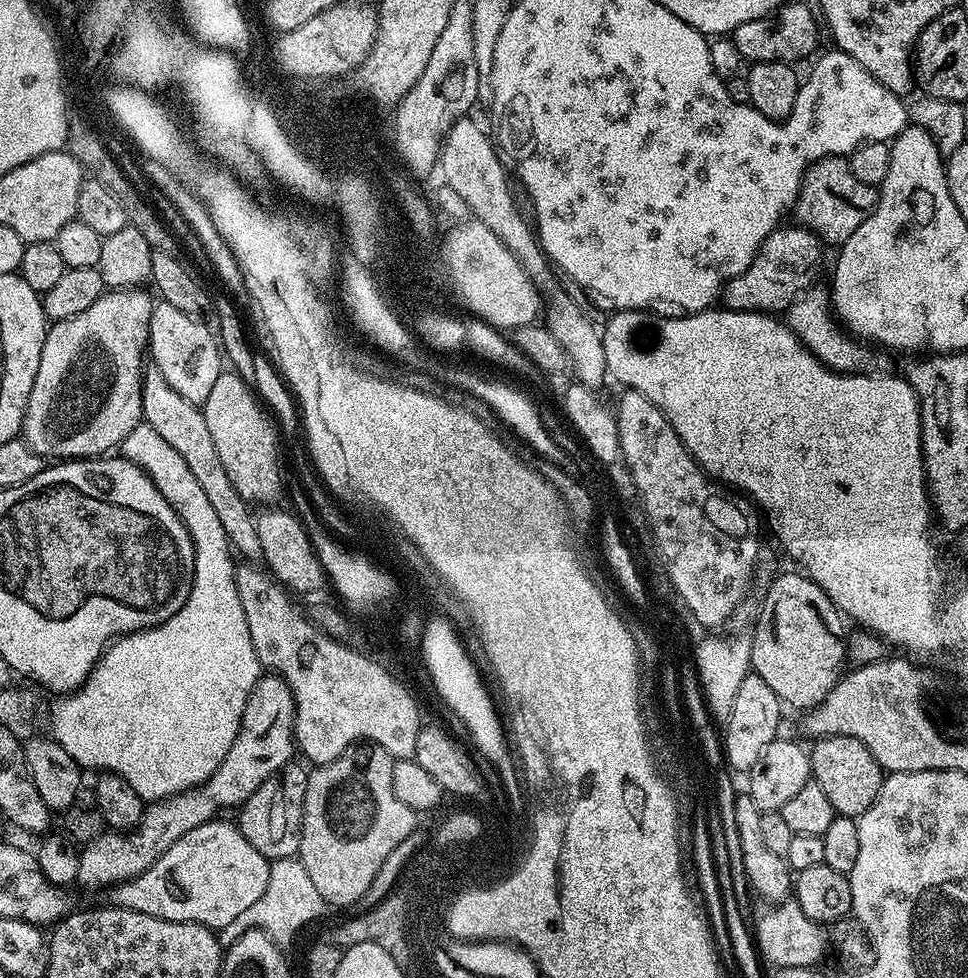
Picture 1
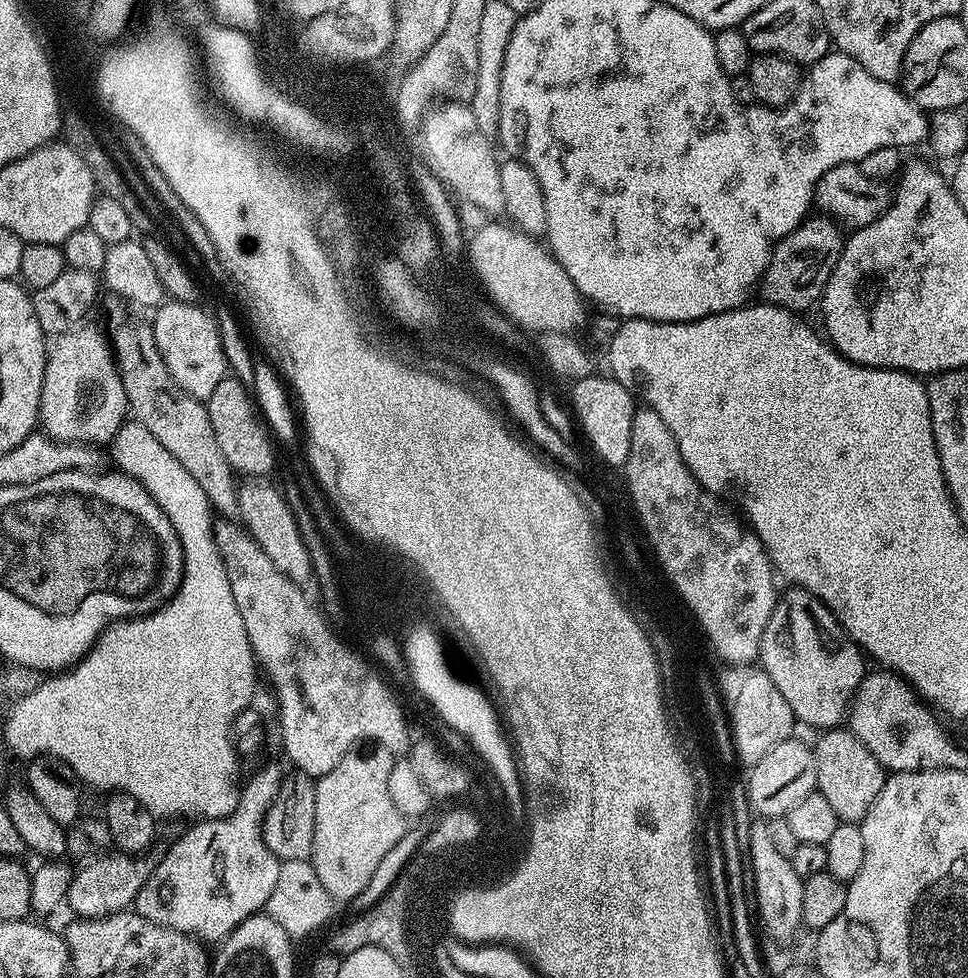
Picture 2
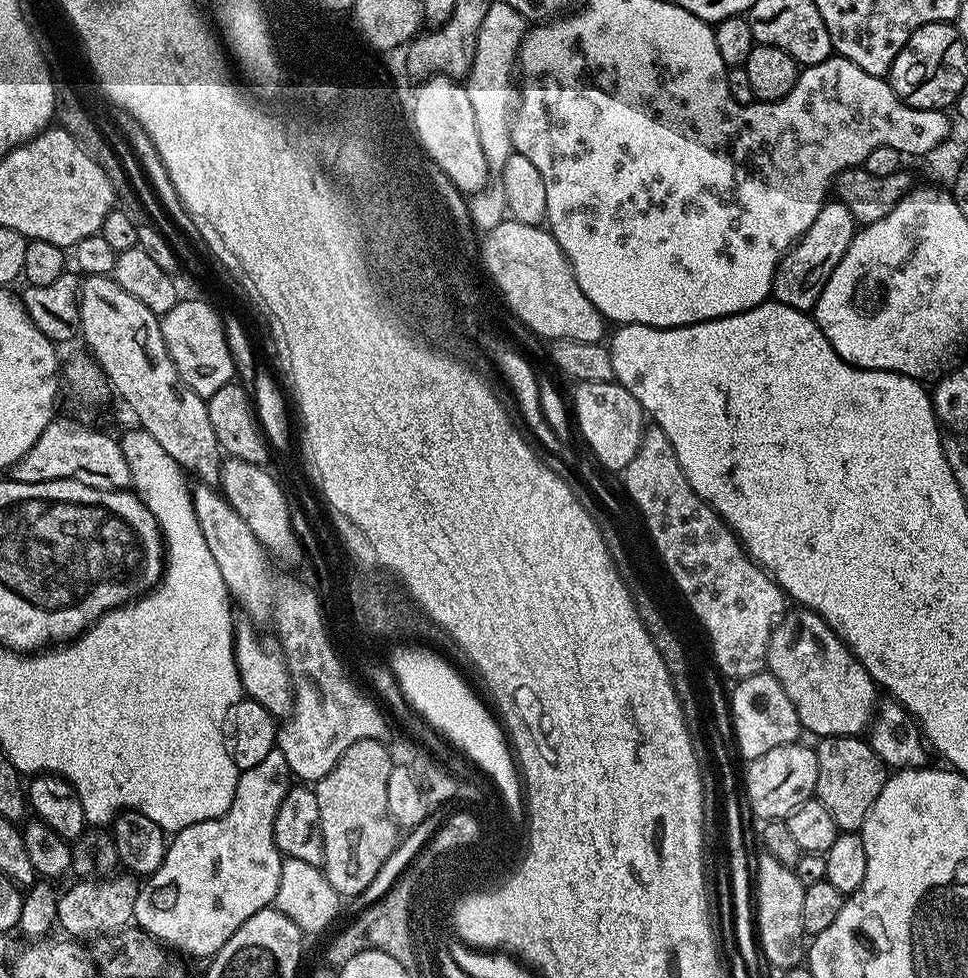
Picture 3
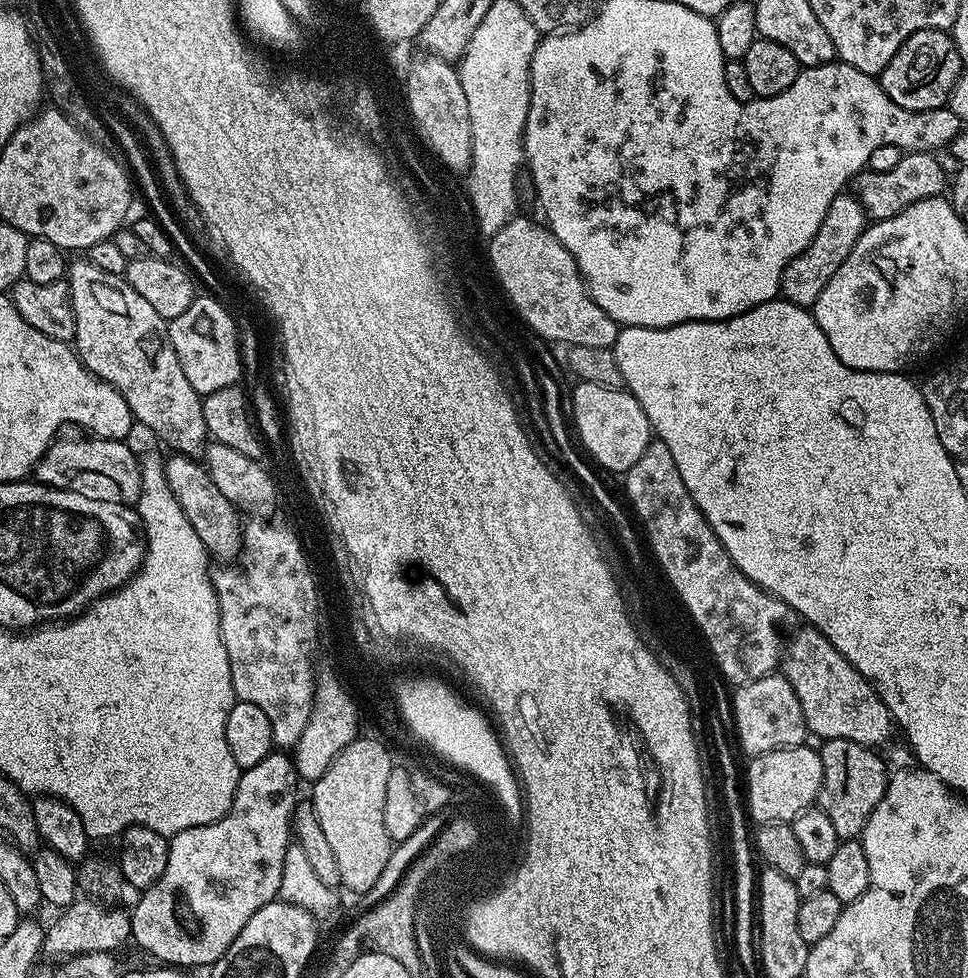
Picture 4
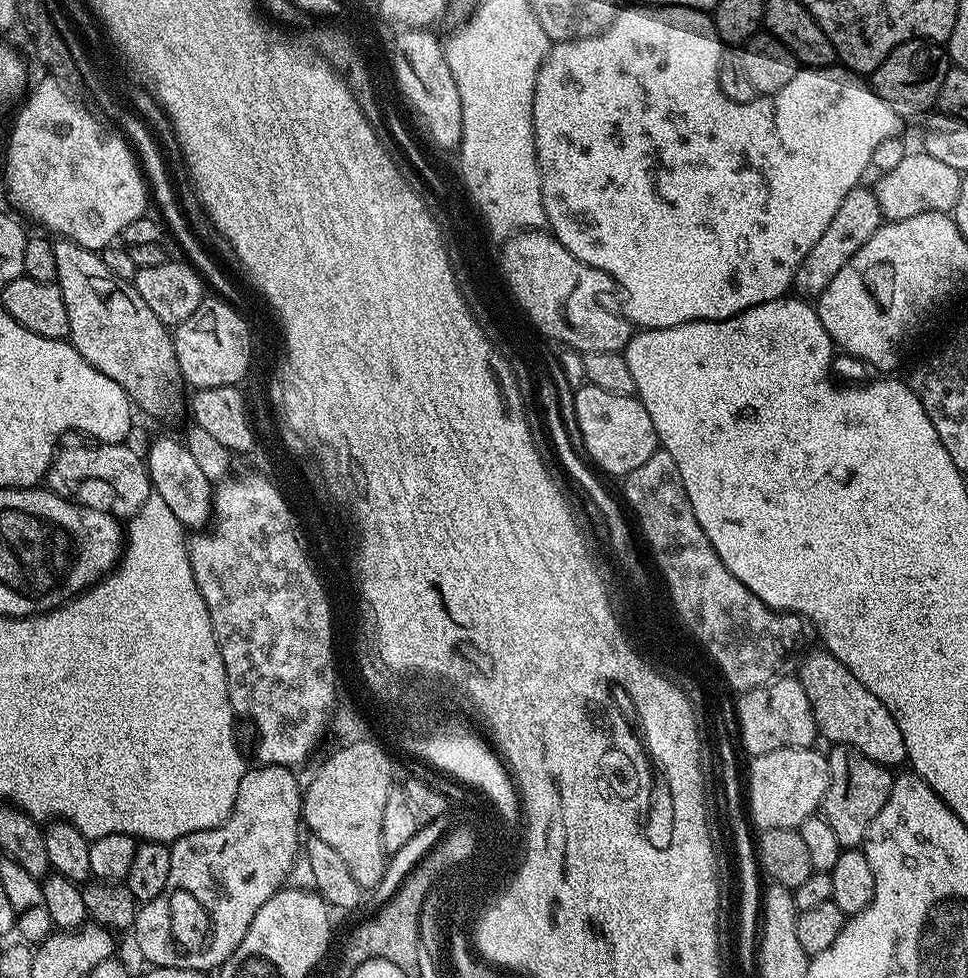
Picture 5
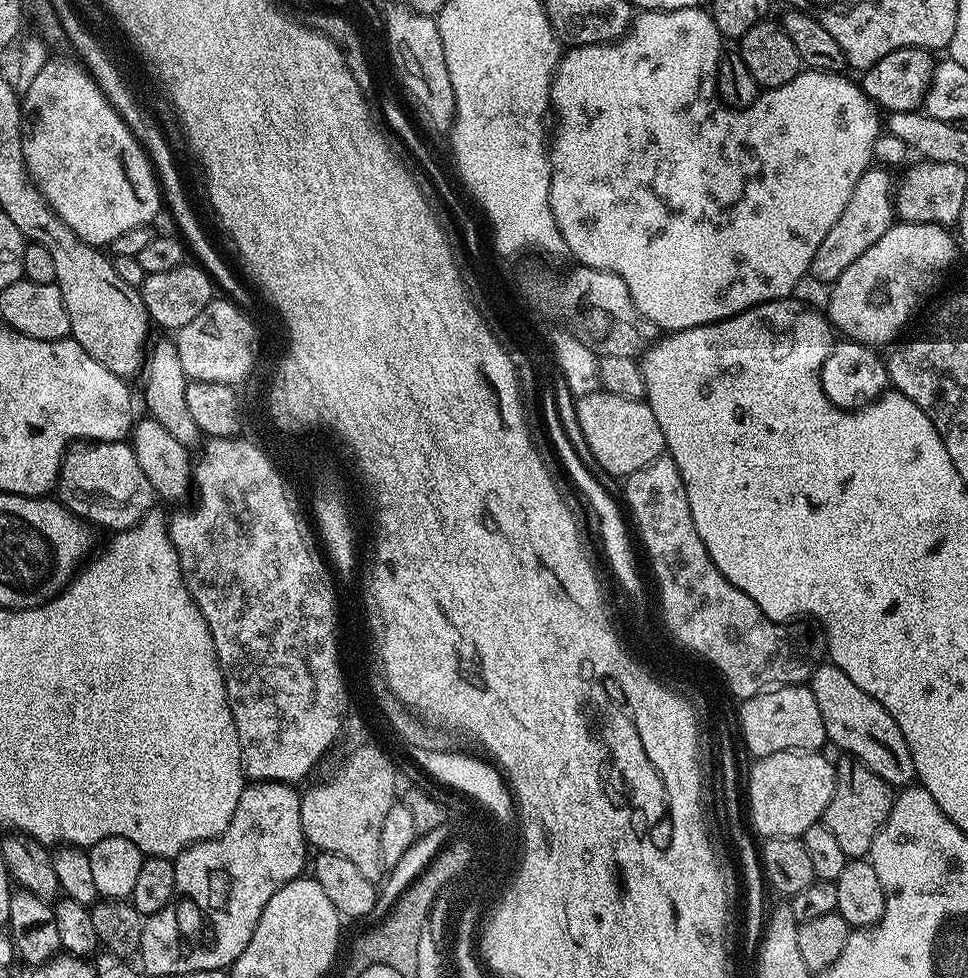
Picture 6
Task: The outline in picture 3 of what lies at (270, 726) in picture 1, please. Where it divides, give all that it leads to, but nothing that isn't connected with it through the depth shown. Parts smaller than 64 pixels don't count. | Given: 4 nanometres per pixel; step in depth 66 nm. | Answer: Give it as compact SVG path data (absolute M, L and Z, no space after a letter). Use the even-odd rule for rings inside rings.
M113 874L107 878L84 878L73 888L59 893L55 923L68 938L95 938L129 927L136 915L136 899L140 893L137 877L131 874Z

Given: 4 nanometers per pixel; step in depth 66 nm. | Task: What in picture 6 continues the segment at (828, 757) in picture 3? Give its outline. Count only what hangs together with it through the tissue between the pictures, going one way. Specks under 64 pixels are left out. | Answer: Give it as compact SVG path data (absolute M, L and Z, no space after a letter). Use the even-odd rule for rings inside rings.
M844 758L836 764L836 785L830 798L830 806L826 806L822 822L834 839L840 843L842 854L850 858L864 858L871 853L872 843L882 830L886 818L892 809L894 789L886 783L874 770L870 770L859 760Z

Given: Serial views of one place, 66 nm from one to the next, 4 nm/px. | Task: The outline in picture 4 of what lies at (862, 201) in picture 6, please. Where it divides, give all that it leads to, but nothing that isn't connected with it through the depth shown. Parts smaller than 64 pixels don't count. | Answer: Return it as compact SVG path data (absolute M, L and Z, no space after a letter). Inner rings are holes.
M848 190L839 192L834 202L830 202L830 210L814 242L810 242L810 246L806 246L806 250L802 250L802 254L798 254L798 258L794 258L786 266L780 283L783 299L790 301L791 304L811 309L812 304L818 302L818 294L822 294L826 282L834 278L834 270L838 270L838 266L846 262L846 254L854 250L865 227L866 213L863 206L860 205L859 198Z

